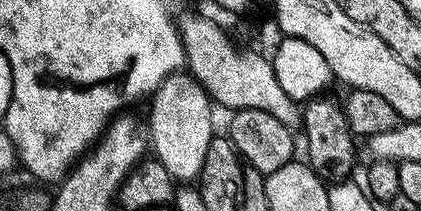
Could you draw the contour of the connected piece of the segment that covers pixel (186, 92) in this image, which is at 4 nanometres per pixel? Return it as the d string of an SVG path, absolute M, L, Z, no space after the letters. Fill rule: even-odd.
M179 72L170 77L152 95L150 104L150 136L148 132L148 138L150 142L154 141L154 148L152 144L153 157L160 164L164 164L164 168L168 168L175 183L197 183L202 177L208 148L216 137L215 107L212 105L210 95L189 73Z

